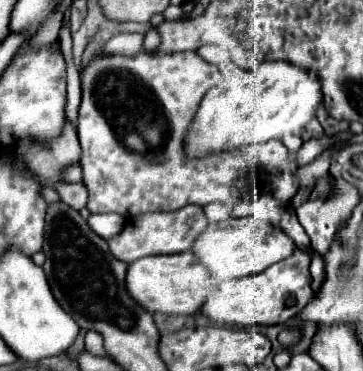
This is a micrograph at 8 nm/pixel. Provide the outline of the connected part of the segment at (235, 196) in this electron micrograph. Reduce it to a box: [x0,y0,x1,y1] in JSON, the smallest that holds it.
[78,30,300,216]

